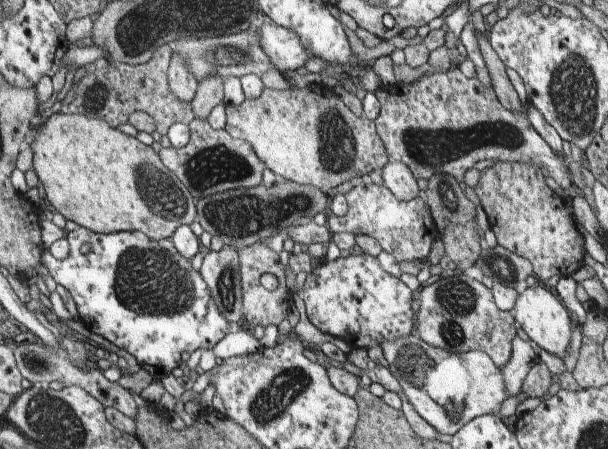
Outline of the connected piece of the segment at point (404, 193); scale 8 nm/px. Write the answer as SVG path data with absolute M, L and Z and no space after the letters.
M388 162L382 169L383 184L401 201L409 201L422 193L416 183L415 174L402 163Z

